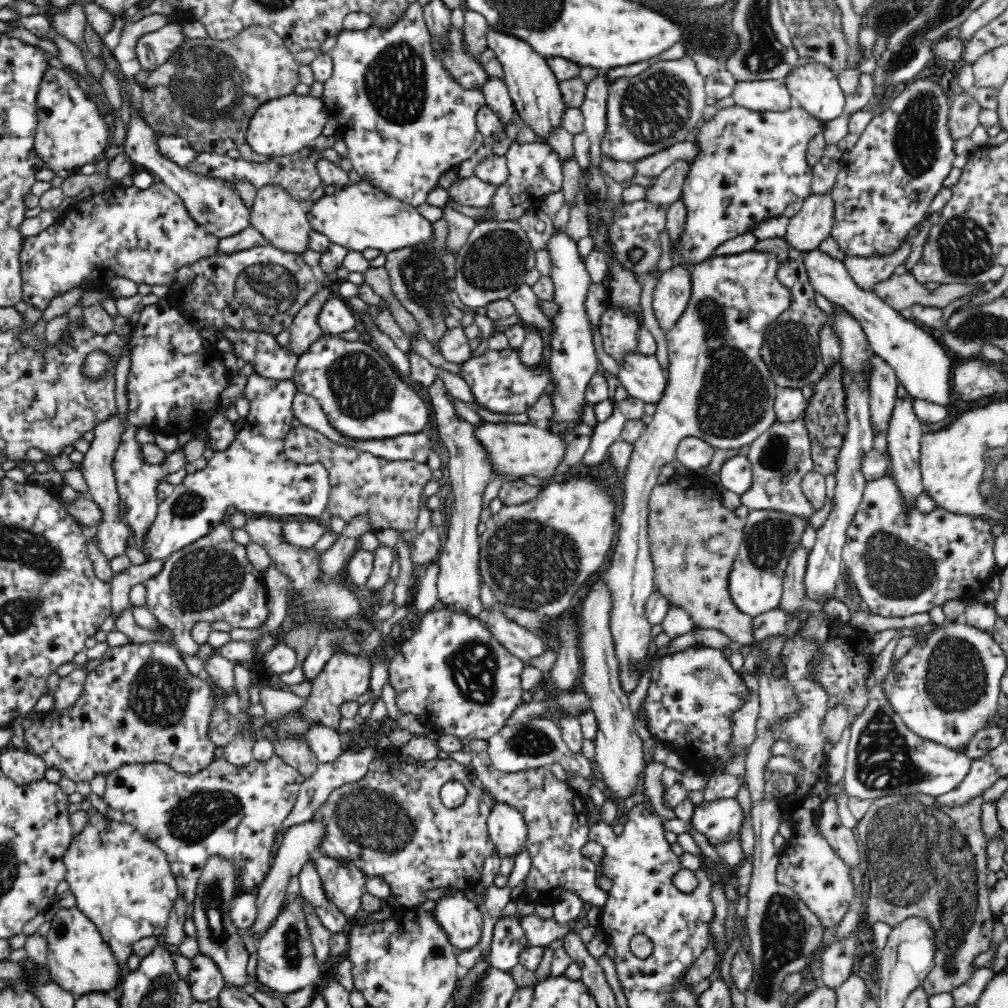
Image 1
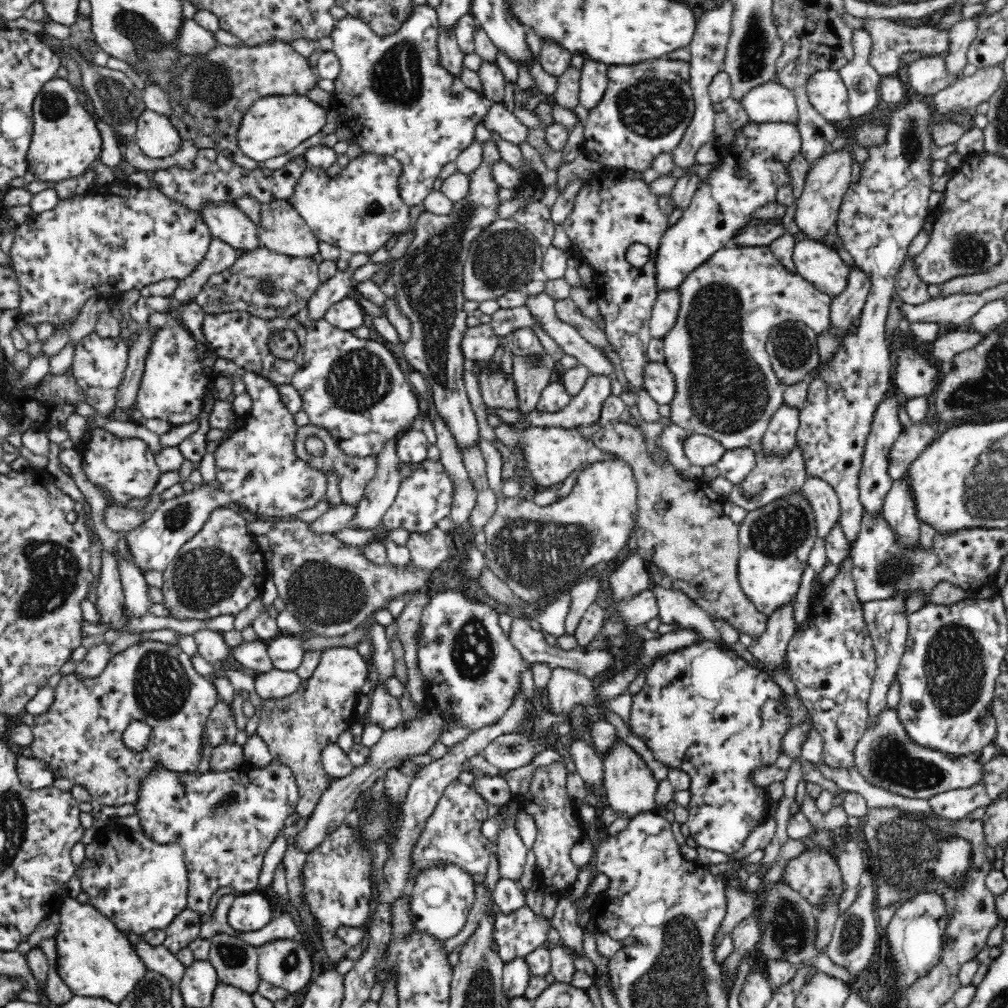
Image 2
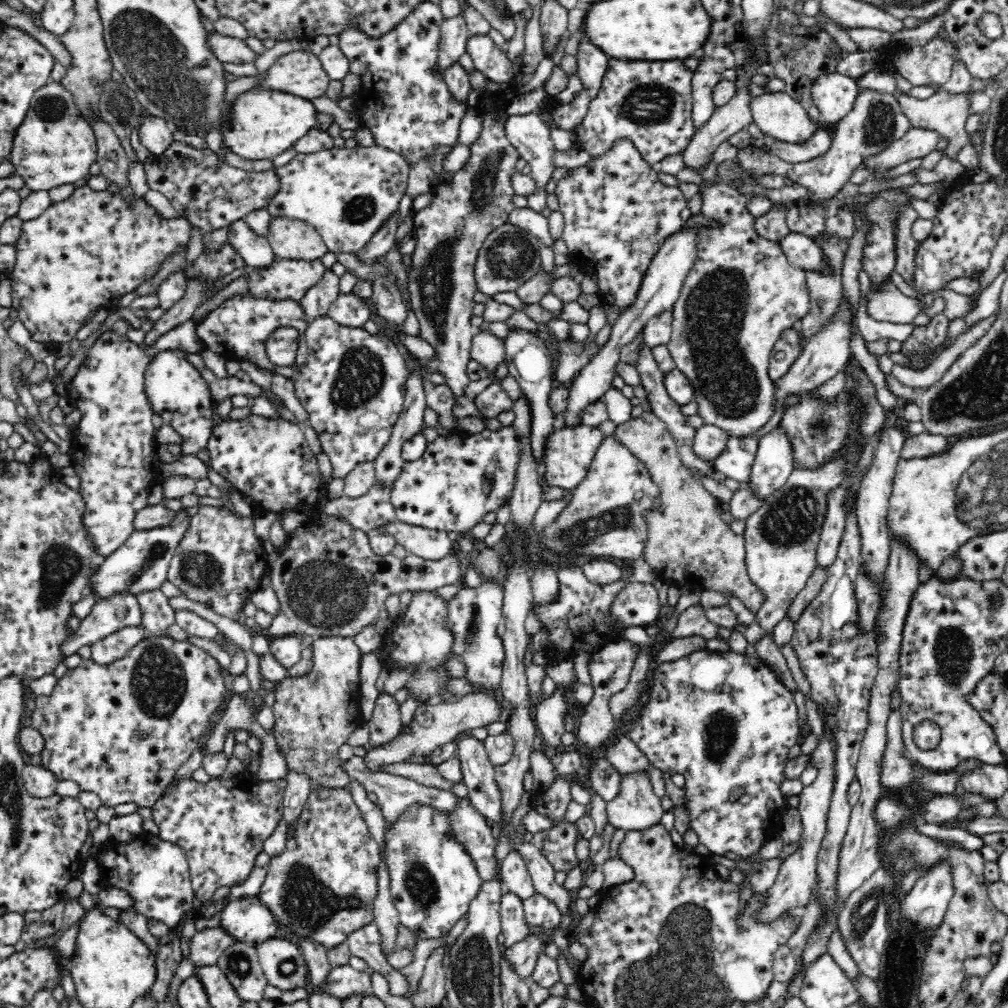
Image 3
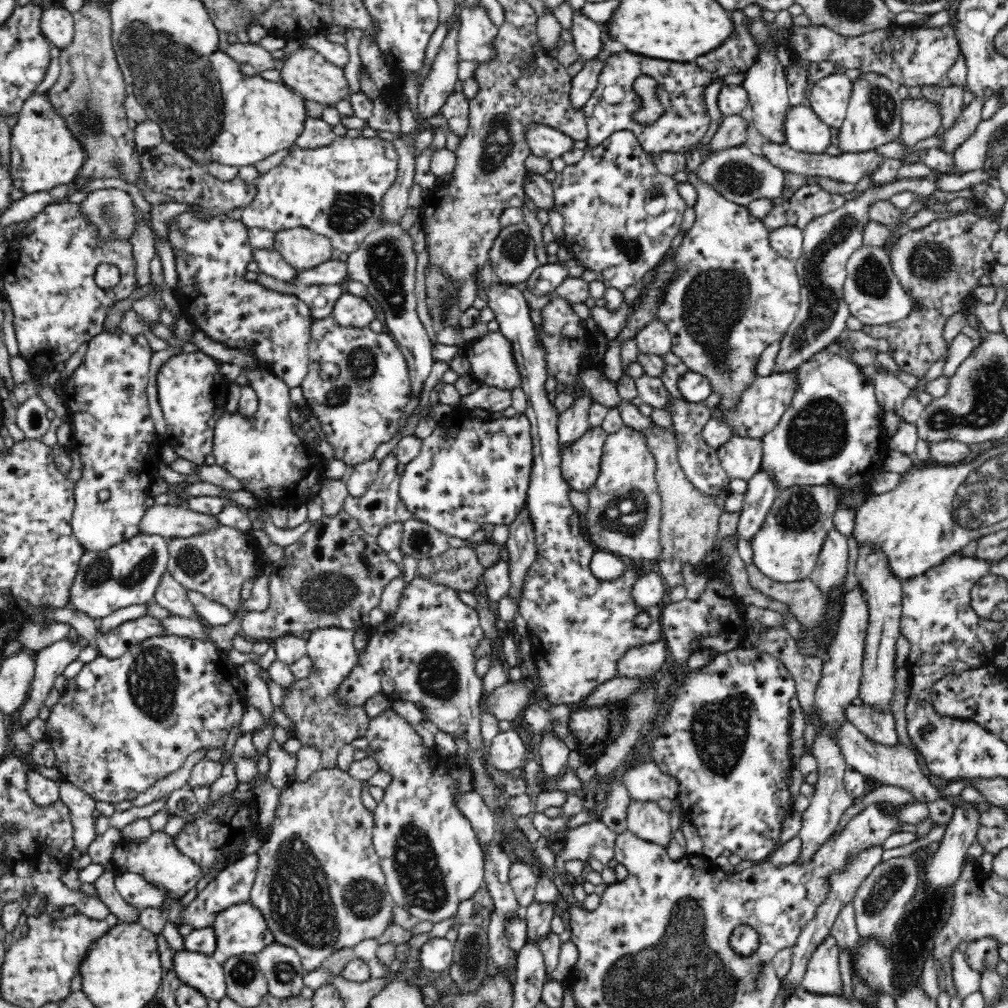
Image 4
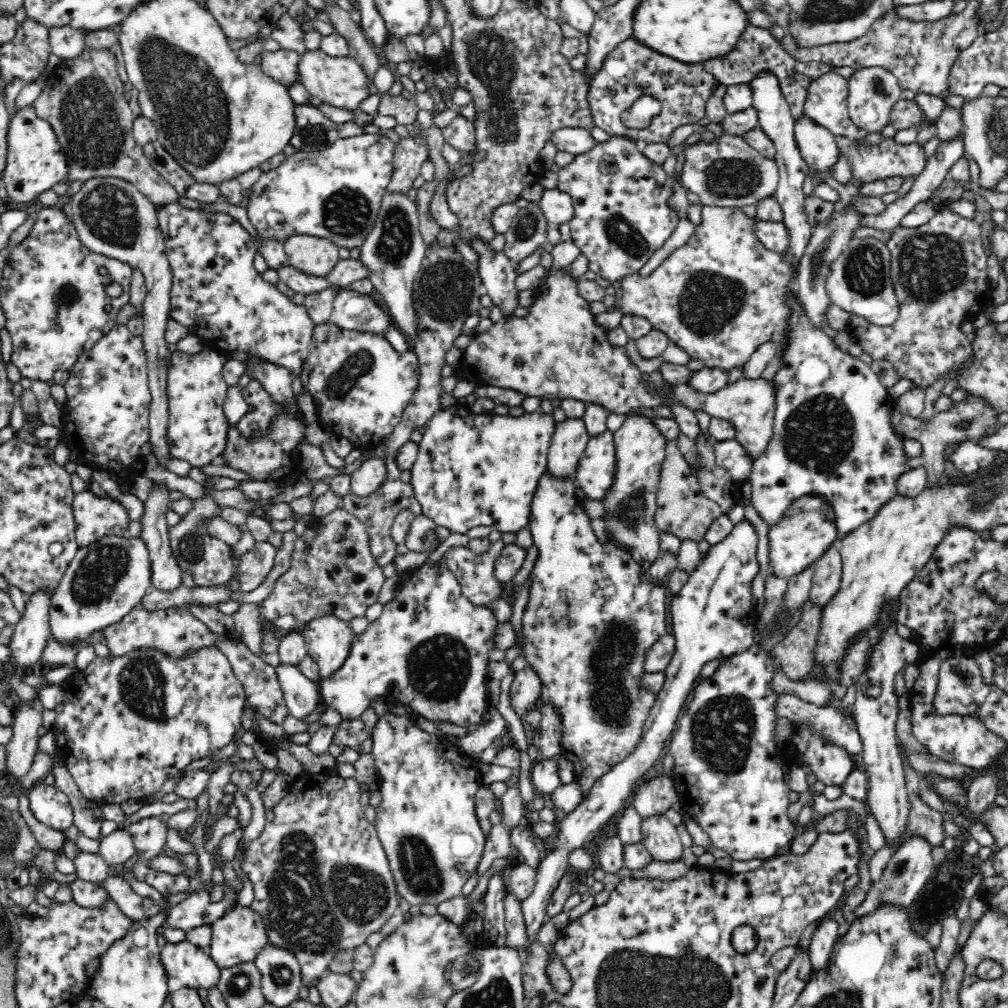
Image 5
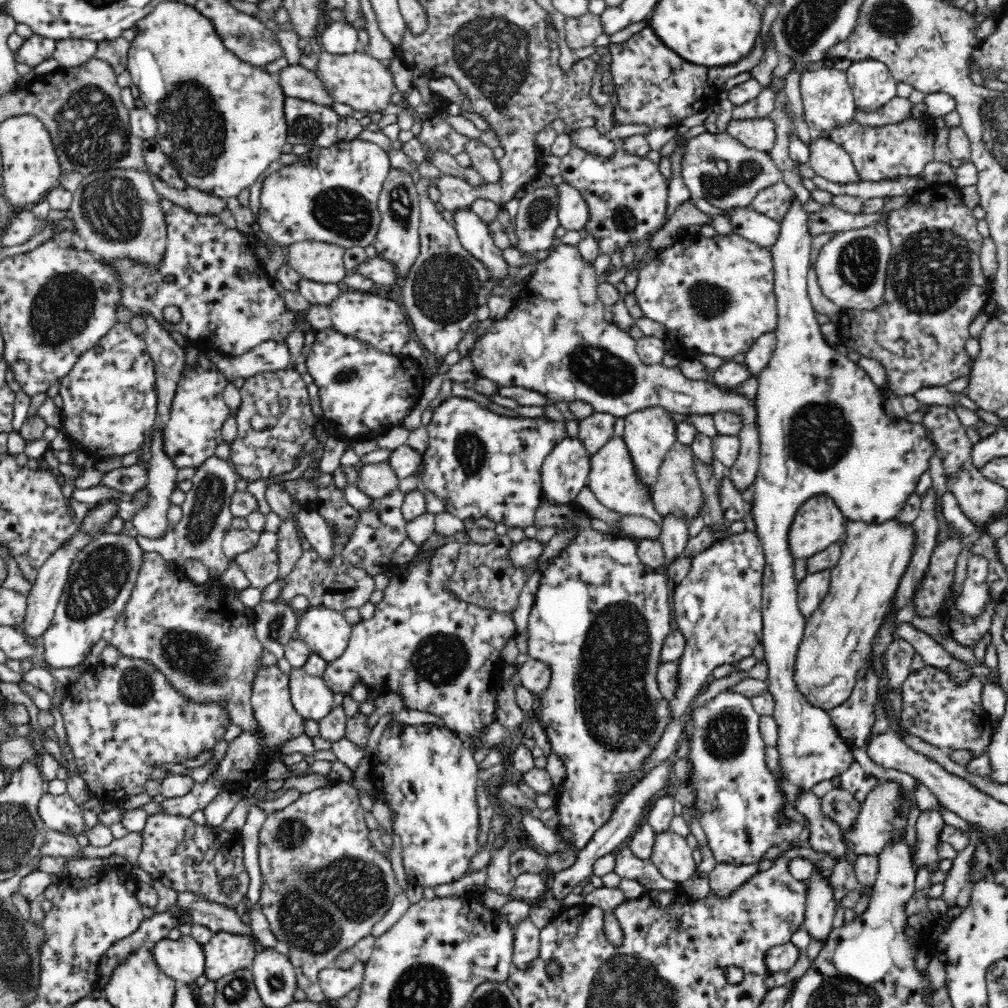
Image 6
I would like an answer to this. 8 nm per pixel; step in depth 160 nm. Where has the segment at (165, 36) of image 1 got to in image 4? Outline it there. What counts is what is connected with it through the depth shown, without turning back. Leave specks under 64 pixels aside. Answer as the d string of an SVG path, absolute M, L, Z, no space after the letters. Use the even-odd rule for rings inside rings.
M230 39L224 50L238 65L252 65L256 72L278 69L281 64L272 62L272 56L258 43L241 42L238 39Z

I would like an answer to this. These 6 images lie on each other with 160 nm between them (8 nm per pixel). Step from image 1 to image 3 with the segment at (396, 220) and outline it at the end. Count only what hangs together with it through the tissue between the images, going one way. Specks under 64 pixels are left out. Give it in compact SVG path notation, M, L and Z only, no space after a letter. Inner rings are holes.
M359 146L354 148L335 148L300 154L281 168L275 168L280 177L281 187L266 207L274 217L294 218L311 224L322 237L331 252L355 253L362 250L367 242L381 230L382 225L399 212L400 200L405 195L410 167L397 151L382 146Z

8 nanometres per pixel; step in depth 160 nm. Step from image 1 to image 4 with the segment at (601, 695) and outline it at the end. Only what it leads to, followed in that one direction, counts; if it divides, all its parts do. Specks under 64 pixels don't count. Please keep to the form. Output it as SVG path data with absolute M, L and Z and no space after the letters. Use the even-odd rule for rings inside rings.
M630 798L626 806L626 828L638 838L666 845L670 837L670 815L658 802Z

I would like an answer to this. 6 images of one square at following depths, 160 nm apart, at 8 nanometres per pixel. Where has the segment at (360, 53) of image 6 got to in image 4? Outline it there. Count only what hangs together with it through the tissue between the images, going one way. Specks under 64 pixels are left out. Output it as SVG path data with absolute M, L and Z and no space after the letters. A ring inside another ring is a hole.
M302 47L289 54L280 68L280 83L298 93L304 100L313 100L326 106L333 106L338 100L348 100L348 84L344 72L338 66L327 62L310 47Z

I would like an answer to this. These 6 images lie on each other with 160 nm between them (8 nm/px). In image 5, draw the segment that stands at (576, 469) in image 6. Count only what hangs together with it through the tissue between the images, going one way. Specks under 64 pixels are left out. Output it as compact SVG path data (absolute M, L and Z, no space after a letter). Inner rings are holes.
M566 418L558 423L547 455L548 473L575 479L578 460L590 438L583 419Z

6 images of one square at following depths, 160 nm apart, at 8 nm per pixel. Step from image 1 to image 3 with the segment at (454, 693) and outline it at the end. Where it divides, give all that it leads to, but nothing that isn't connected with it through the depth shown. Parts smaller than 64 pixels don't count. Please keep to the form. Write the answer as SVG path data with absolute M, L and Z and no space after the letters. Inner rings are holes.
M483 581L474 588L461 584L458 592L450 600L446 600L444 625L454 637L450 657L456 656L462 660L465 666L463 677L470 685L477 687L472 694L484 694L493 700L497 700L496 696L501 688L505 659L503 640L496 633L496 628L502 620L503 590L502 586L495 582Z

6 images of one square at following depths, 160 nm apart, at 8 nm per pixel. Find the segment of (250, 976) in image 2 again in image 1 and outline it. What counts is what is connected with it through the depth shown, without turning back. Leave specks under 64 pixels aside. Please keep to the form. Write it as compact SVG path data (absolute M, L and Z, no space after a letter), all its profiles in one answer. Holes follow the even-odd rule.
M214 854L209 856L198 878L192 918L197 931L198 951L212 958L226 982L242 986L246 984L250 954L244 947L240 930L234 926L230 917L230 902L240 894L236 882L238 876L237 866L229 858Z

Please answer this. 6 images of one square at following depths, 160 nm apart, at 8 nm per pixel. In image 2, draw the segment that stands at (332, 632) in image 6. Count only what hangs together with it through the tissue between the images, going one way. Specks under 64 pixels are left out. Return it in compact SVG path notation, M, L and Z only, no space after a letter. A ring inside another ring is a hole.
M331 647L321 652L320 662L314 674L301 682L302 686L298 692L282 699L262 699L261 697L260 709L257 711L260 720L256 733L268 745L273 758L278 759L283 765L289 766L293 770L301 793L295 811L305 819L312 814L319 798L328 788L328 782L331 782L328 773L320 762L320 752L328 742L337 742L339 734L357 722L356 716L354 716L354 706L356 706L358 698L363 695L361 693L362 687L370 678L369 667L364 663L362 656L356 649Z

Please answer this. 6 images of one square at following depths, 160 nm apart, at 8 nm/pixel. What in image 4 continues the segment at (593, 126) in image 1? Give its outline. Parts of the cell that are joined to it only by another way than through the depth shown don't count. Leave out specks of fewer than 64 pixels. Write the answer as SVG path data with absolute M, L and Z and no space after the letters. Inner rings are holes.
M574 12L572 20L572 43L578 51L578 56L583 64L598 60L597 56L602 50L602 25L582 16L581 12Z

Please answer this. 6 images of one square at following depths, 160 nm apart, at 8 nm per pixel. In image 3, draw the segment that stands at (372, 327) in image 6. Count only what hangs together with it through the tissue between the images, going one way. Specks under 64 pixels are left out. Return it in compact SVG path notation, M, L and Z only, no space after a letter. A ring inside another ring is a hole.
M353 292L350 294L338 295L338 298L330 304L327 315L339 325L350 328L360 328L370 320L370 308L364 299L361 299Z

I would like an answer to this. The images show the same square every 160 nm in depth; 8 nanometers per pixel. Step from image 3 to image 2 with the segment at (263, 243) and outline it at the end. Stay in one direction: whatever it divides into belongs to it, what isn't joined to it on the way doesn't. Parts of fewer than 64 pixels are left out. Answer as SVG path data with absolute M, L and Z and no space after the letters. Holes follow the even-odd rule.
M206 200L199 211L213 238L223 240L240 253L254 250L261 245L257 226L231 200L213 202Z

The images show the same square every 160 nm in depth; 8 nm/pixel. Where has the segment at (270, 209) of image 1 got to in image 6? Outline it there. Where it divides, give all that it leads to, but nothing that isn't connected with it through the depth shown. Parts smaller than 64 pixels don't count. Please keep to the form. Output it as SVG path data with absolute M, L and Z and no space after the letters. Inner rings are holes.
M294 242L288 247L288 264L303 278L324 284L342 282L346 276L344 249L328 242Z

